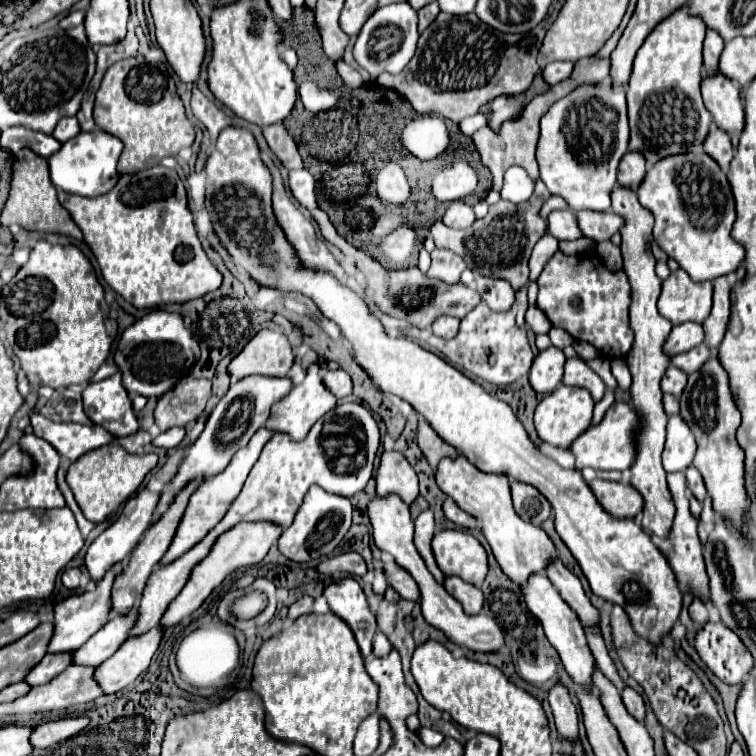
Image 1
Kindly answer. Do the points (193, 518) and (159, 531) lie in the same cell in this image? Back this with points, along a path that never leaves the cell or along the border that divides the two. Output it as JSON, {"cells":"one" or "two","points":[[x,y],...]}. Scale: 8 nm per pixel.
{"cells":"two","points":[[157,567],[171,546],[180,523],[180,518],[184,515],[190,496],[196,489],[196,484]]}

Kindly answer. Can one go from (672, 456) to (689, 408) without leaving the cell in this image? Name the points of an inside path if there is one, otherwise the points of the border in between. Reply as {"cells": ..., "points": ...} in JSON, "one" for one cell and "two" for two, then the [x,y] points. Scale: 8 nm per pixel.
{"cells":"two","points":[[679,415],[686,421],[689,429],[693,432],[693,437],[695,437],[697,444],[693,465]]}

